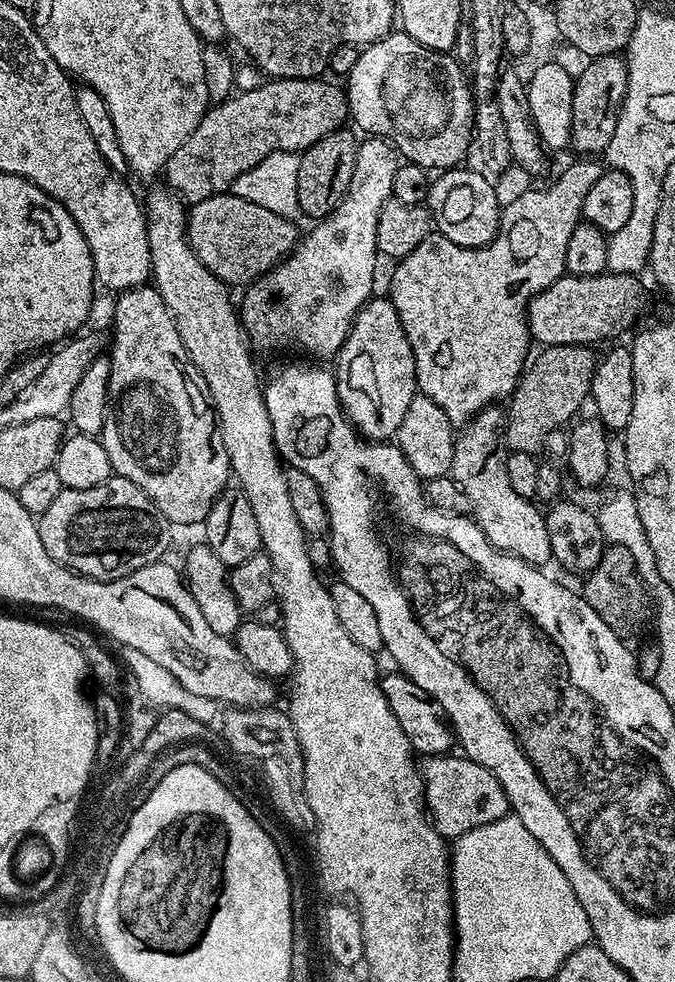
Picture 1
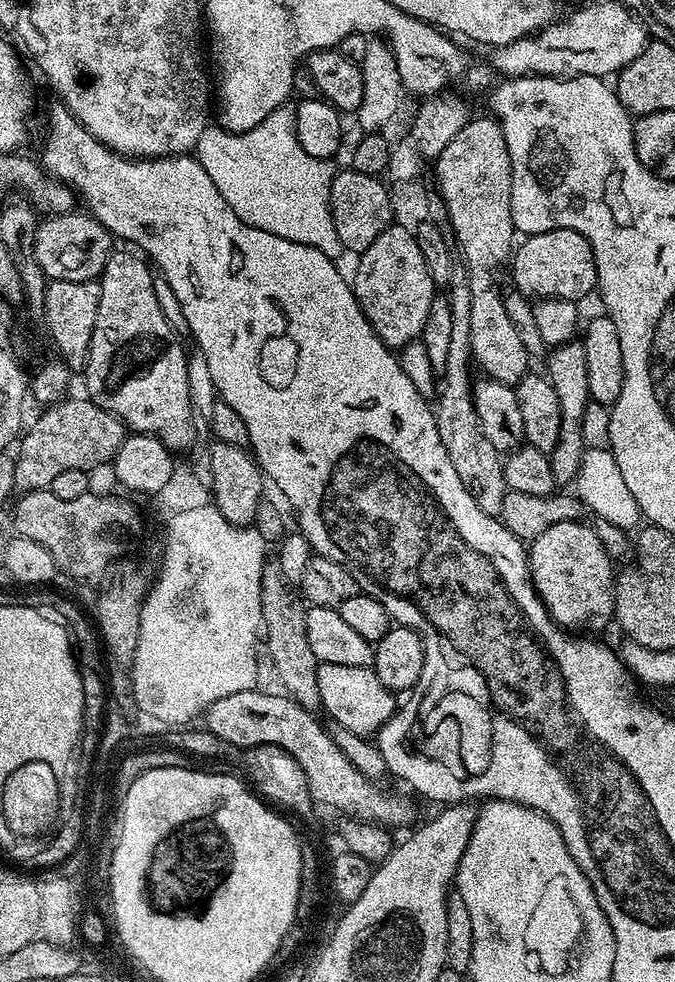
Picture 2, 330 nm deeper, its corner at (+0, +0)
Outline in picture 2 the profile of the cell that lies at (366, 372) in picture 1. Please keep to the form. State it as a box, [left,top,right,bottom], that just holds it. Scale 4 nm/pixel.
[350,223,438,350]

